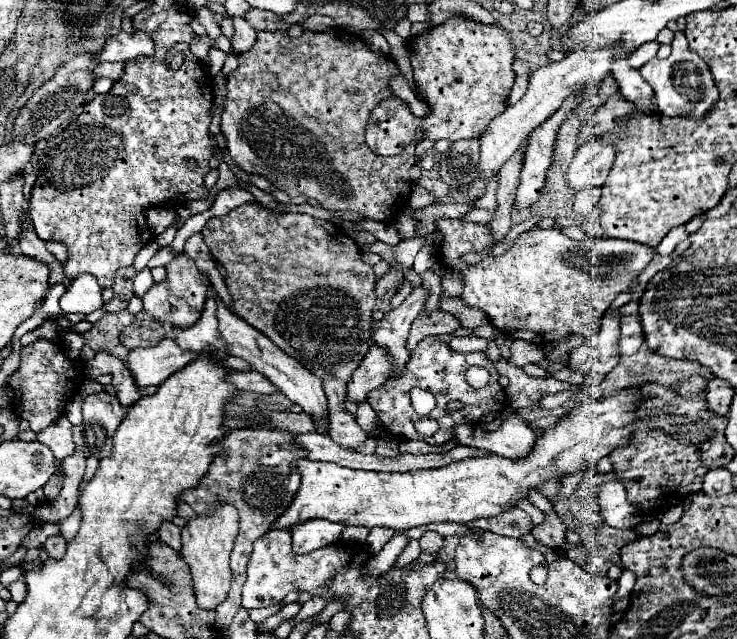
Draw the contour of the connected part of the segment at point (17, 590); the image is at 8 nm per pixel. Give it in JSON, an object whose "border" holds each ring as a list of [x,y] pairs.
{"border":[[[15,581],[15,583],[11,583],[7,589],[9,589],[11,599],[13,599],[15,603],[21,603],[21,601],[25,599],[25,595],[27,595],[27,587],[25,587],[23,581]]]}

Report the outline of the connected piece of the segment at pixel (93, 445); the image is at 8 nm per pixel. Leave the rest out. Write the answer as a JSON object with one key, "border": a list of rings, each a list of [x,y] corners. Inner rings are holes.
{"border":[[[91,393],[83,399],[83,423],[73,429],[73,441],[85,457],[109,457],[113,435],[125,417],[125,407],[109,393]]]}

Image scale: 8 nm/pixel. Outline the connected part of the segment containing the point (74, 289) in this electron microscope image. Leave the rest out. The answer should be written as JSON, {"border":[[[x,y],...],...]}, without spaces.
{"border":[[[79,275],[71,281],[63,297],[59,299],[63,313],[93,313],[103,307],[101,287],[95,277],[91,275]]]}

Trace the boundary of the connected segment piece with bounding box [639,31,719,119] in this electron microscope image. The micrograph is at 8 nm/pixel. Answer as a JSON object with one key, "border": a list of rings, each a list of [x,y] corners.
{"border":[[[681,31],[675,33],[675,47],[667,59],[655,57],[649,63],[645,63],[639,71],[641,71],[643,79],[655,91],[659,113],[663,113],[667,117],[701,119],[709,111],[713,111],[715,103],[719,101],[719,89],[715,87],[715,81],[713,81],[713,75],[711,75],[707,63],[699,55],[693,55],[693,51],[689,51],[687,39]]]}

